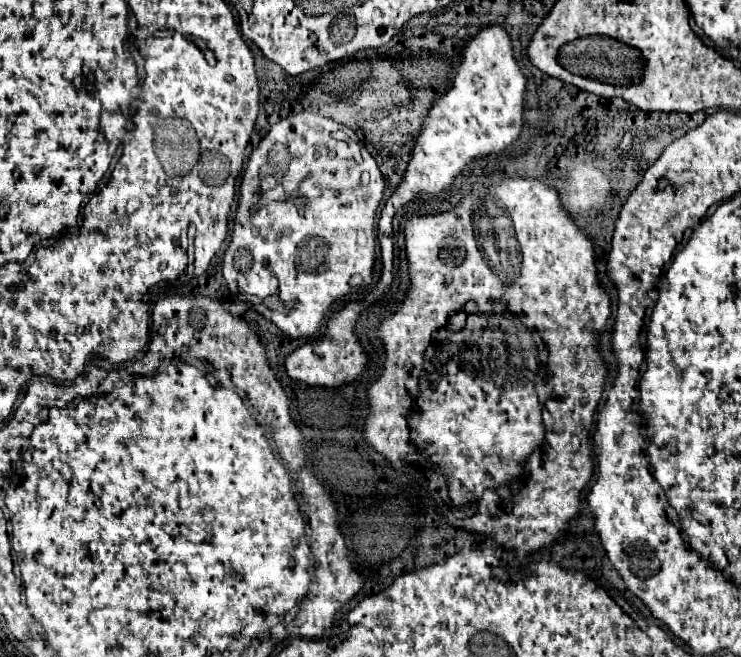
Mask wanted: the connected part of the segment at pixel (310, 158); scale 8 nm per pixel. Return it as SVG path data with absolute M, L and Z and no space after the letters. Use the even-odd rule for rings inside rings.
M298 112L298 114L290 114L288 118L280 120L278 124L274 124L268 134L260 140L260 144L252 150L250 154L250 160L241 177L240 182L240 196L238 196L238 208L236 208L236 218L234 218L234 232L232 232L232 240L230 240L230 246L226 250L226 260L222 262L222 274L226 278L226 284L228 288L234 292L234 294L250 294L250 296L258 296L258 298L266 298L266 296L278 296L284 304L284 310L278 312L278 310L270 310L270 308L264 308L264 306L256 306L260 312L264 312L264 316L274 322L282 332L286 332L288 336L292 338L304 338L304 336L314 336L318 334L324 318L326 318L326 312L330 310L330 306L336 302L336 300L342 300L346 294L350 294L352 286L350 286L350 278L354 274L362 274L362 276L372 276L374 274L374 268L376 268L376 260L378 260L378 254L376 254L376 234L374 234L374 218L376 218L376 210L380 206L380 200L382 200L382 194L384 194L384 188L386 188L386 182L384 182L384 176L382 172L378 170L377 163L374 157L365 149L365 146L356 140L355 137L349 136L348 129L344 126L330 120L330 118L324 118L316 112ZM282 186L282 193L271 193L272 190L276 191L276 188ZM264 194L269 194L268 202L266 205L256 208L256 204L260 200L264 200L266 197Z

